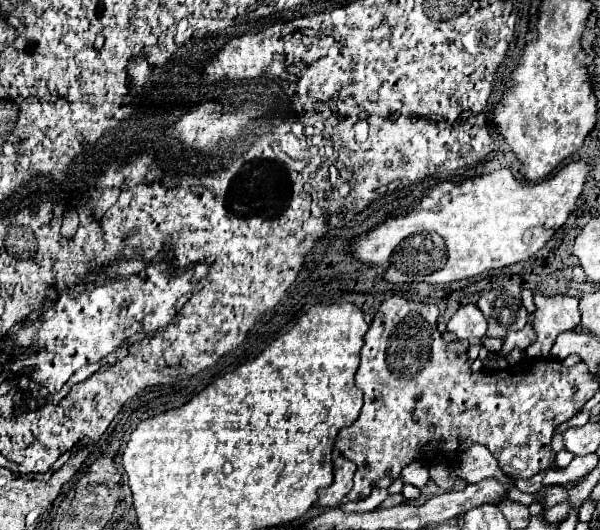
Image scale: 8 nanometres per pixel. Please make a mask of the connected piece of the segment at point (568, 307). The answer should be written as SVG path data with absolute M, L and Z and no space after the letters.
M535 292L533 294L533 300L535 300L535 312L533 312L533 330L537 334L535 342L531 342L531 346L525 350L529 358L547 358L549 356L549 350L555 342L555 338L565 332L565 330L575 330L577 324L581 322L581 314L579 314L579 298L573 298L573 296L563 296L563 294L541 294L541 292Z

